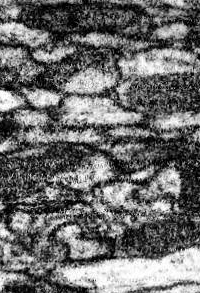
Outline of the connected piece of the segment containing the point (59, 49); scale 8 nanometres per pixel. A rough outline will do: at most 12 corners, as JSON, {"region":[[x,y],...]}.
{"region":[[56,43],[30,51],[32,59],[44,65],[64,61],[82,47]]}

